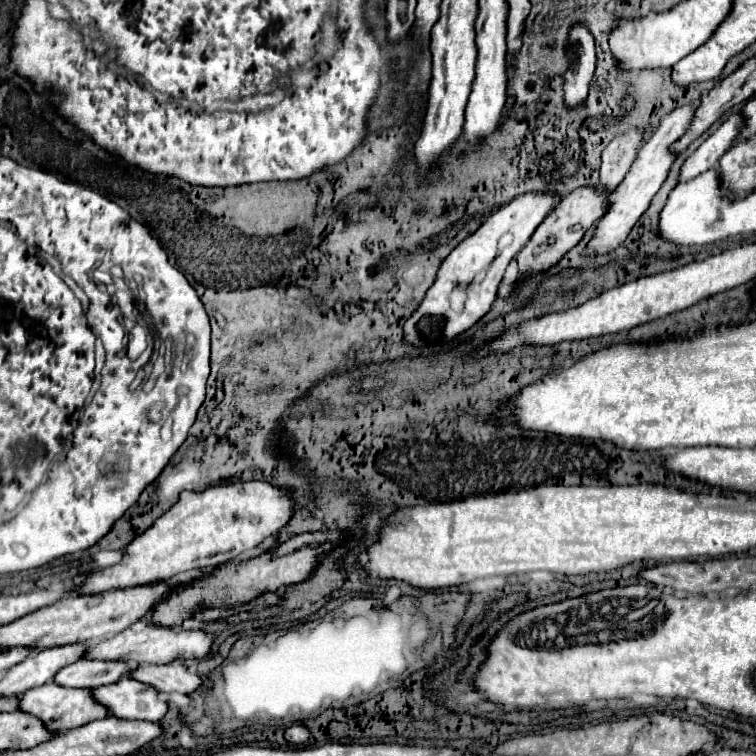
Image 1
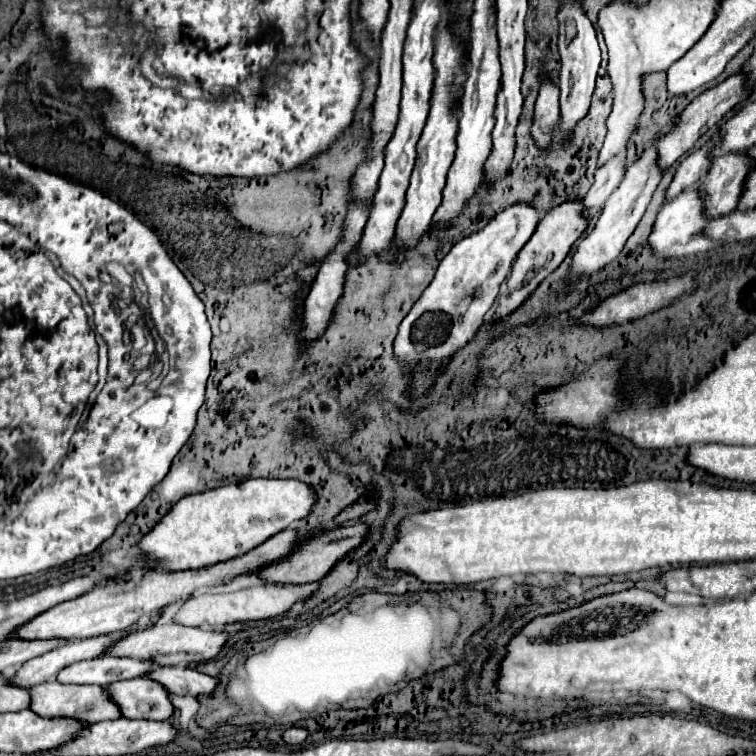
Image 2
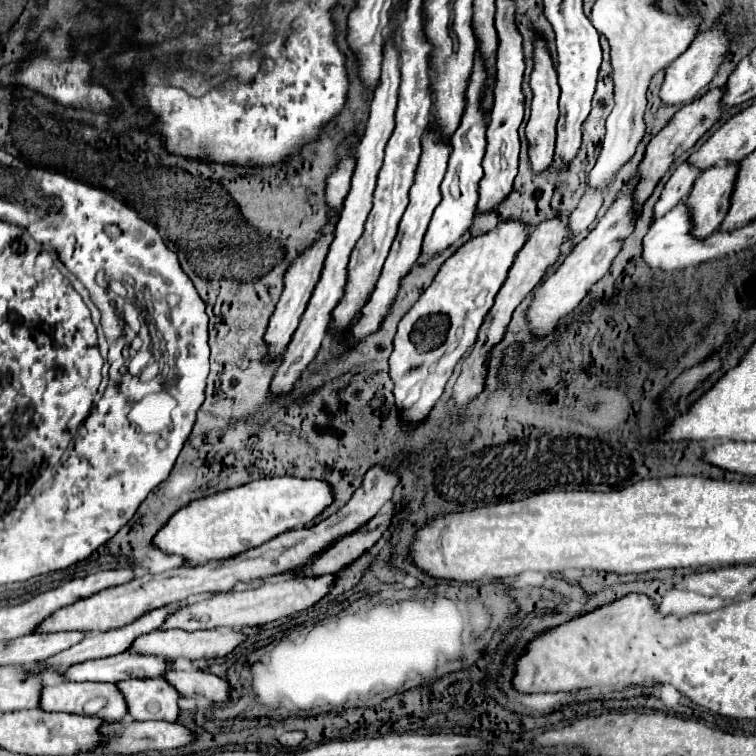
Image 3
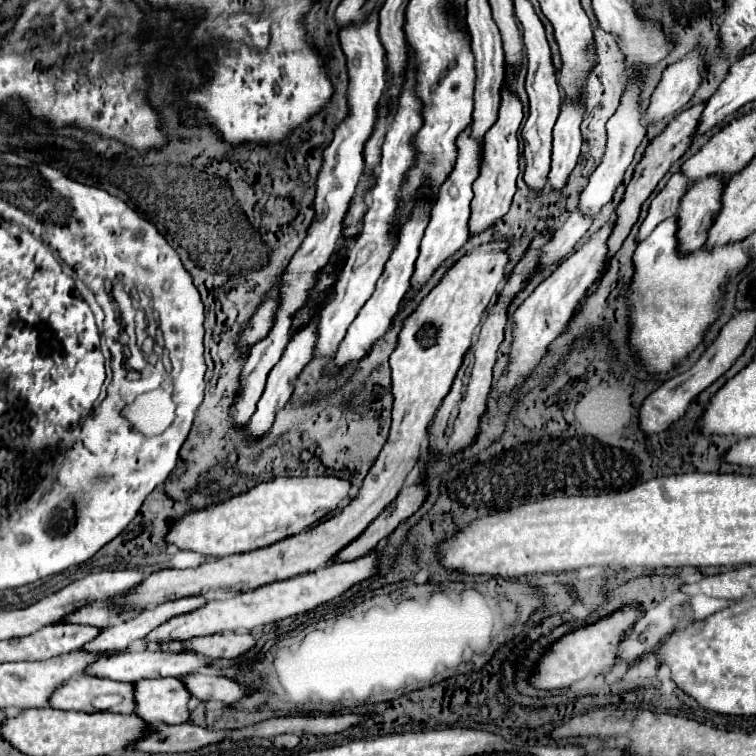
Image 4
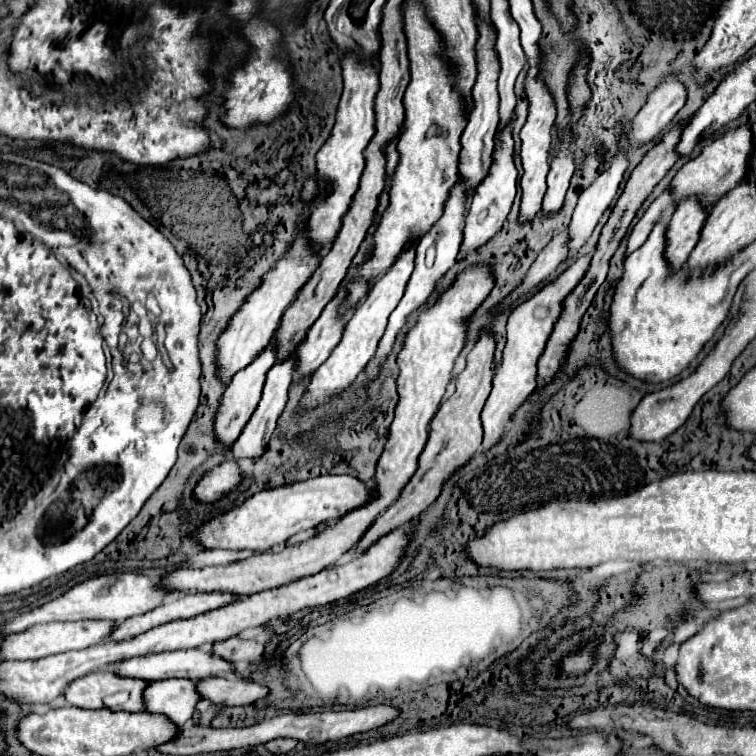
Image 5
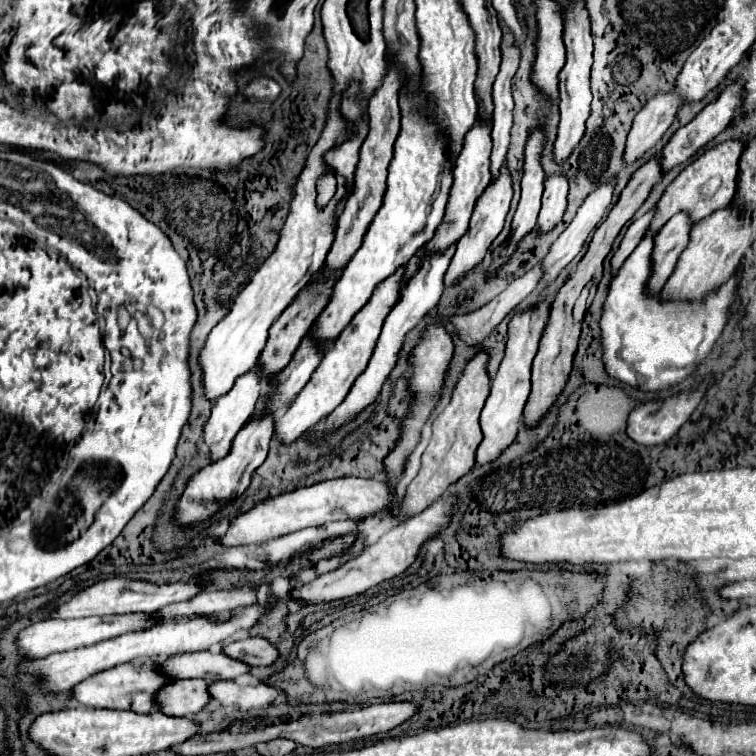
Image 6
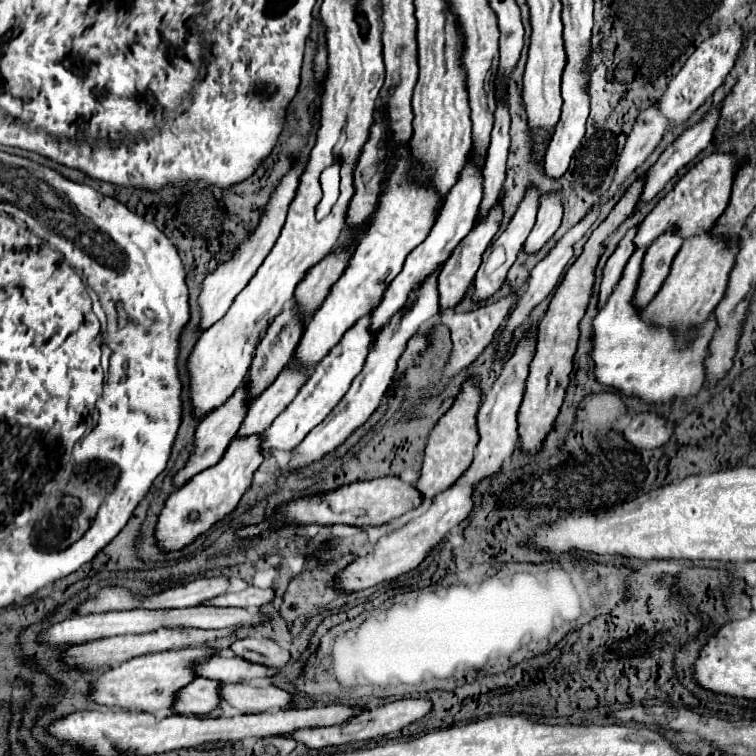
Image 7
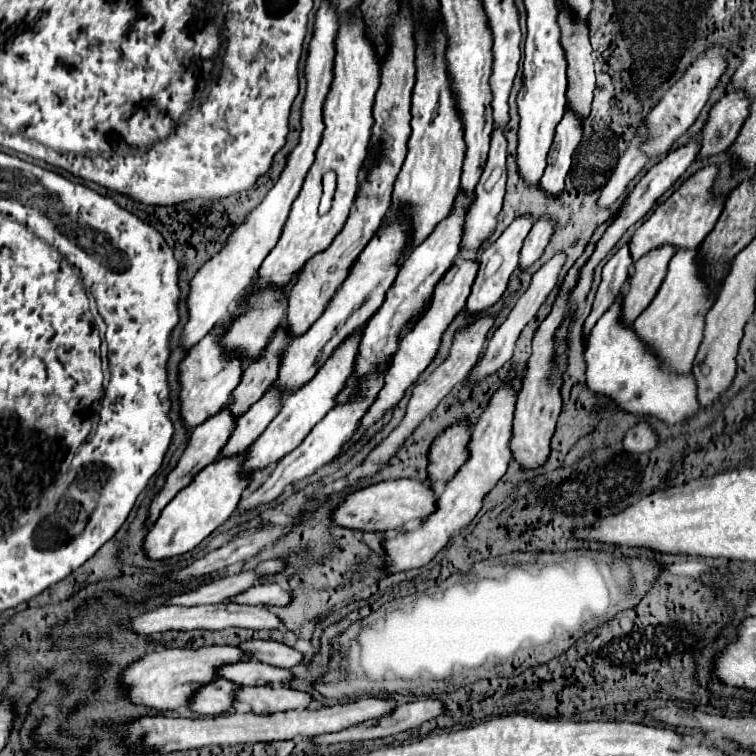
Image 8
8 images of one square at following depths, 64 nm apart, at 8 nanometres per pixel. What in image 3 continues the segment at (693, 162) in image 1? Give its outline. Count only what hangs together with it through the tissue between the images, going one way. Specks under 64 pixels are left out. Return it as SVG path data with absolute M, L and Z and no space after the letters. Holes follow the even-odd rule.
M686 162L674 170L674 174L670 176L670 180L662 190L662 196L658 198L658 204L654 204L654 220L670 212L670 208L674 208L678 202L682 202L688 196L696 176L698 176L698 170Z

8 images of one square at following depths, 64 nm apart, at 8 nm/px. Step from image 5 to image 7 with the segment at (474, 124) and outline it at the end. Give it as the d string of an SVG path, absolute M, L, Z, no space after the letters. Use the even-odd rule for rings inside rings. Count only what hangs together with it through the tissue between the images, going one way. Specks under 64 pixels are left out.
M468 160L464 170L460 172L458 184L448 192L444 206L440 210L440 216L436 218L434 228L430 230L430 236L418 248L414 248L414 252L410 252L402 272L390 282L380 306L372 312L372 320L370 320L372 346L374 346L374 340L378 338L378 332L382 332L384 324L390 324L390 316L398 314L400 308L406 308L410 292L414 292L414 288L422 286L422 280L426 280L426 276L430 276L430 272L436 272L438 268L442 268L446 264L446 260L450 258L450 252L454 252L454 248L462 242L462 238L472 230L480 200L482 200L482 172L478 168L474 168L472 162Z

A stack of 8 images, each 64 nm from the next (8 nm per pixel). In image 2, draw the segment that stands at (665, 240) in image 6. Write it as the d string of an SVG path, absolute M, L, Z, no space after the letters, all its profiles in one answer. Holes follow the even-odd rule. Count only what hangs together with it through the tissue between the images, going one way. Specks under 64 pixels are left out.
M730 154L712 160L708 174L700 180L706 216L724 216L736 208L750 166L746 154Z

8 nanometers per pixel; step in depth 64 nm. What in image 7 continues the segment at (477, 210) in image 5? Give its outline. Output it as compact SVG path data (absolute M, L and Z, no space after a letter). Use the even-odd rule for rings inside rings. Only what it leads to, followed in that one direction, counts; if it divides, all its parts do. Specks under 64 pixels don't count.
M498 206L498 208L492 208L490 214L488 214L488 216L486 216L478 226L472 228L472 232L470 232L470 234L468 234L468 236L458 244L458 248L452 252L450 260L444 264L442 272L438 274L440 312L452 310L452 308L456 308L456 306L464 300L464 296L466 296L466 292L468 292L470 284L474 282L474 276L476 276L476 272L478 272L478 268L480 268L482 254L484 254L484 250L488 248L490 240L494 238L496 230L498 230L498 226L500 226L500 220L502 220L502 208L500 208L500 206Z

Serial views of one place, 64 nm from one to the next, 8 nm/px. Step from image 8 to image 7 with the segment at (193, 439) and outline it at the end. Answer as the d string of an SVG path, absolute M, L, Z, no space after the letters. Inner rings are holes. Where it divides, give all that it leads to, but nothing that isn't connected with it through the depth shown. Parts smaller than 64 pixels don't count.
M240 386L238 392L234 392L220 408L216 408L214 412L210 412L206 418L200 420L200 424L196 428L196 434L194 434L194 450L192 450L188 462L184 464L184 468L178 470L176 476L174 476L174 486L176 488L180 488L186 480L190 480L190 476L196 476L204 468L210 468L212 464L216 464L224 456L230 440L234 440L234 436L236 436L236 432L238 432L238 428L240 428L240 424L246 416L246 410L248 410L246 390L244 390L244 386Z

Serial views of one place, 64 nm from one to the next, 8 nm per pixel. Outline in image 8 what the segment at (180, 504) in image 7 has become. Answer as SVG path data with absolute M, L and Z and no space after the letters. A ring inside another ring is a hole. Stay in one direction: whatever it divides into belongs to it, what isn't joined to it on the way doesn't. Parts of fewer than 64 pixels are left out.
M244 456L218 460L198 472L194 480L172 498L172 502L162 510L162 516L150 528L142 546L144 556L150 560L166 560L186 554L196 548L208 534L212 534L220 524L224 524L228 516L236 510L240 494L250 482L240 474L242 460Z

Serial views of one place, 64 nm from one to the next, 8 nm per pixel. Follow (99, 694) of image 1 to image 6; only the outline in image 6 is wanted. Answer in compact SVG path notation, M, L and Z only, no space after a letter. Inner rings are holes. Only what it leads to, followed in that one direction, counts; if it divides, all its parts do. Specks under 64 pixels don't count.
M176 680L158 692L158 708L162 708L162 712L168 716L192 718L210 704L212 696L208 686L210 682L206 680Z

